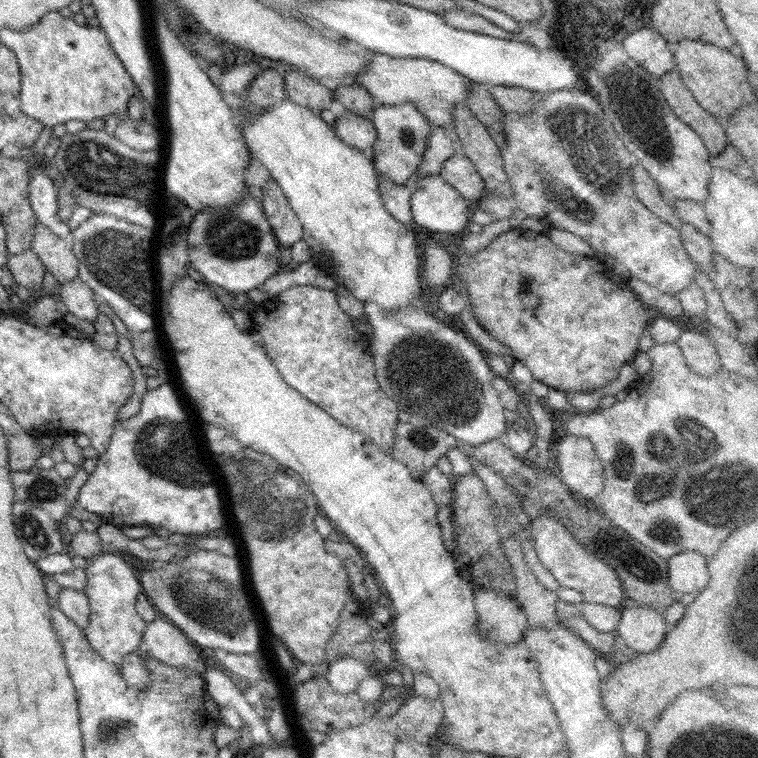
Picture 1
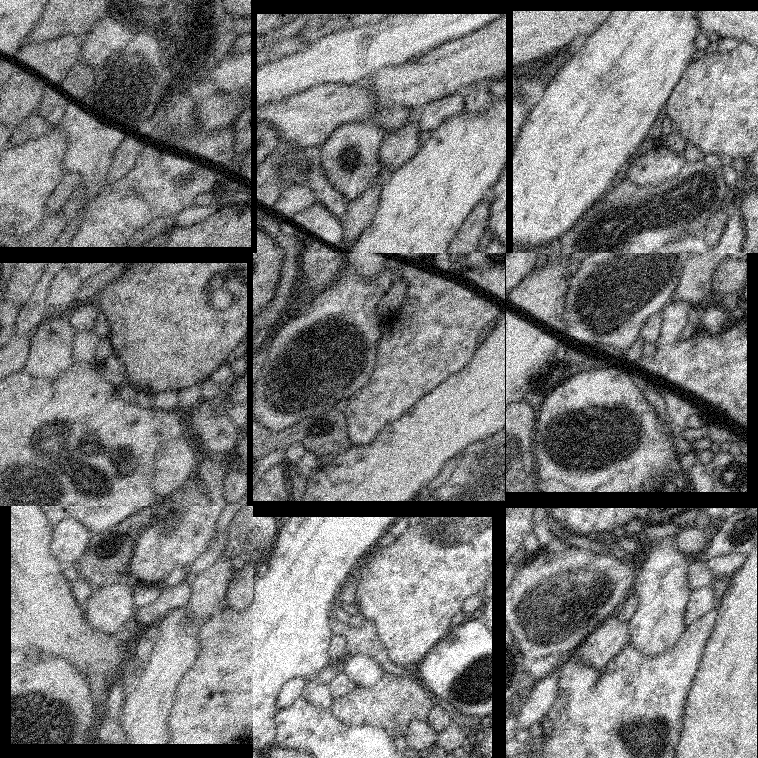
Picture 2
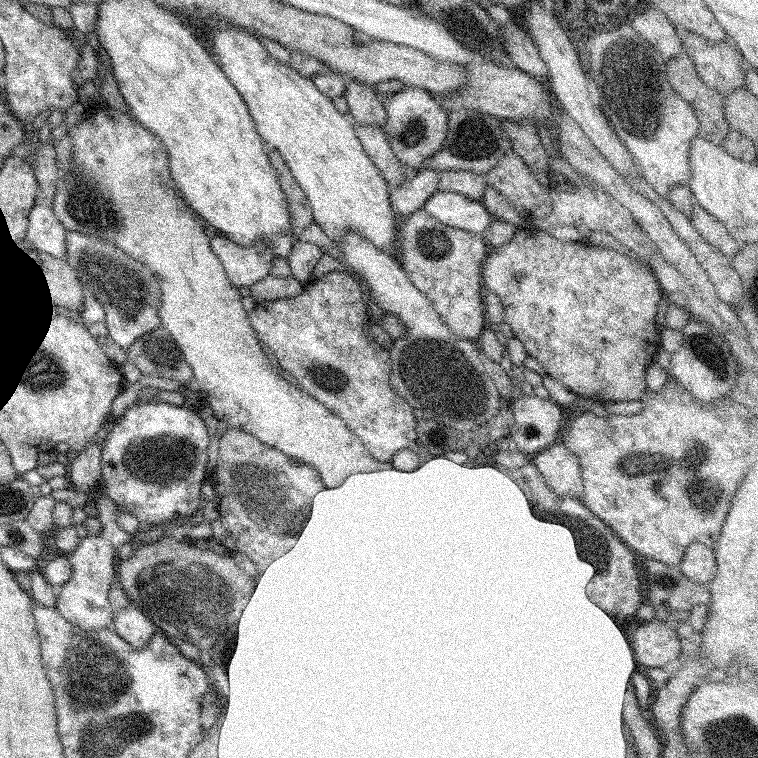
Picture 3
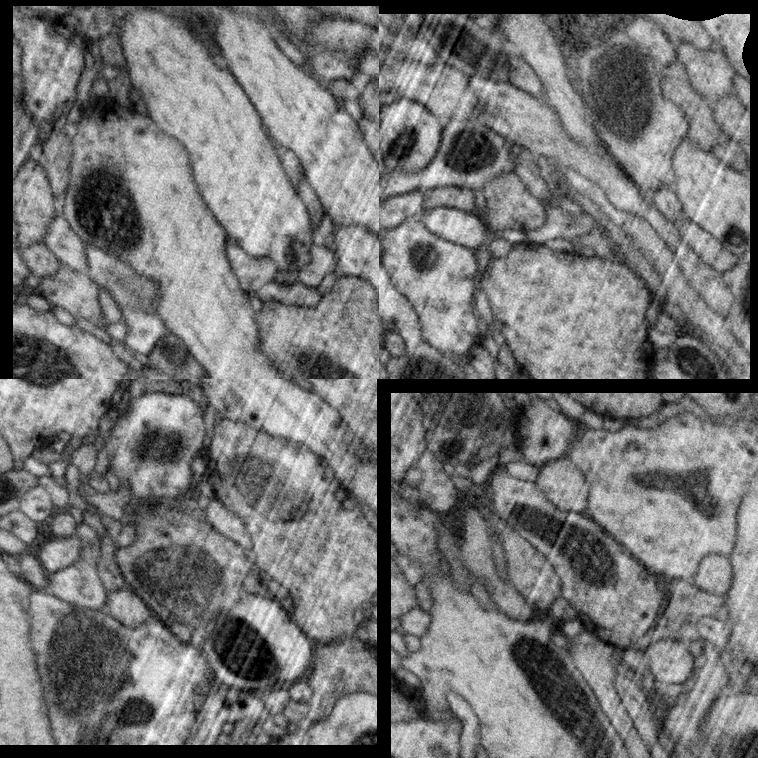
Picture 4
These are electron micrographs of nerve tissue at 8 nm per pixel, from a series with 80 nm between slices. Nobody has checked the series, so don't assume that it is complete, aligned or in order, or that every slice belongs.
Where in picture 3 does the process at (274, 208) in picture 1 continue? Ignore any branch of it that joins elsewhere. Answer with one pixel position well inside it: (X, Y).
(301, 214)

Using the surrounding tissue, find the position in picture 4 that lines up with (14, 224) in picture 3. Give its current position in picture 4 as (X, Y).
(26, 229)

